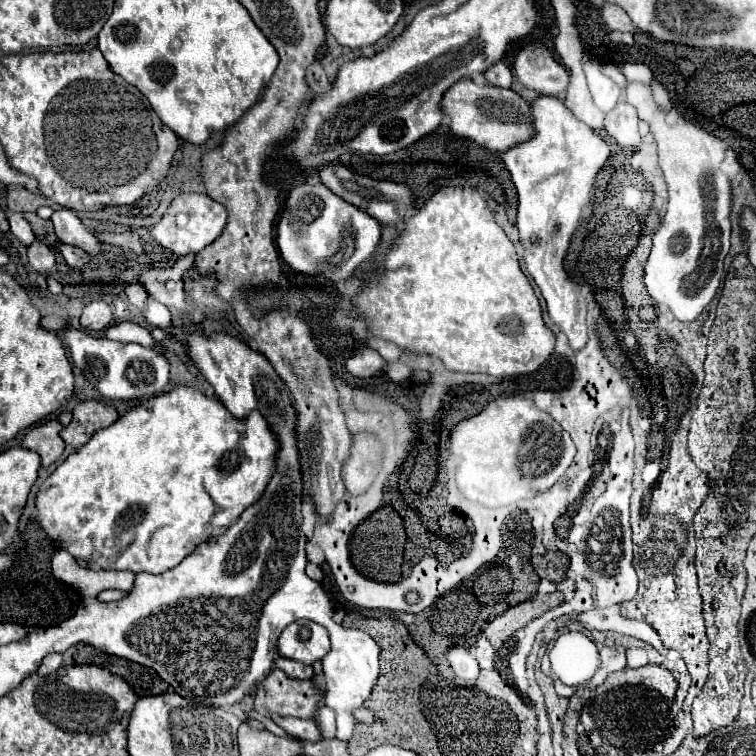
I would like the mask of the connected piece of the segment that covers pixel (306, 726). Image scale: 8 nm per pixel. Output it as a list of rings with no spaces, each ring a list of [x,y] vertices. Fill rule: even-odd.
[[[272,716],[272,720],[282,726],[286,732],[290,732],[296,738],[308,740],[312,744],[320,742],[322,736],[318,732],[318,726],[314,720],[302,720],[302,718],[284,718],[284,716]]]

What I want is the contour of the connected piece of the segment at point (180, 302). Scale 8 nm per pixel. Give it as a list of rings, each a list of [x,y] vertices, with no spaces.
[[[186,254],[170,268],[160,270],[156,266],[148,266],[140,274],[140,284],[146,288],[148,296],[168,306],[182,320],[190,320],[190,314],[186,312],[186,296],[182,290],[182,274],[194,264],[194,260],[196,254]]]

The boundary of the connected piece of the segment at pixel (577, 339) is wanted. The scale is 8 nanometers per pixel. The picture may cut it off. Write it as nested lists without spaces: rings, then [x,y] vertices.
[[[540,94],[530,104],[530,118],[534,128],[532,138],[502,154],[506,170],[520,194],[516,226],[526,252],[524,264],[546,300],[552,322],[566,334],[570,348],[580,350],[588,340],[586,300],[580,294],[580,286],[568,282],[562,260],[572,234],[580,226],[582,208],[590,202],[594,178],[604,164],[604,156],[610,154],[610,146],[600,134],[580,122],[562,98]]]

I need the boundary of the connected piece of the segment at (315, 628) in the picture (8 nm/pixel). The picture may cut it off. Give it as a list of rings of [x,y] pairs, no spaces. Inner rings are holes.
[[[308,620],[292,622],[278,638],[278,654],[304,664],[322,660],[328,650],[330,640],[326,628]]]

